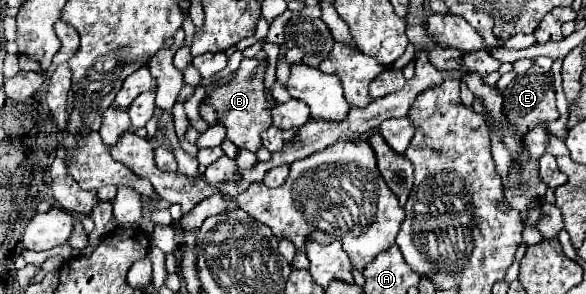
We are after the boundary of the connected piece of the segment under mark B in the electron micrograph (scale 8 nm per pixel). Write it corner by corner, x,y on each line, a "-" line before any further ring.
244,58
240,68
234,72
234,78
222,84
216,84
206,96
204,104
212,106
216,110
218,122
226,128
228,140
234,142
242,150
258,152
262,148
260,144
260,134
272,126
270,118
270,108
266,104
264,96
264,72
268,68
268,60
258,60
258,58

